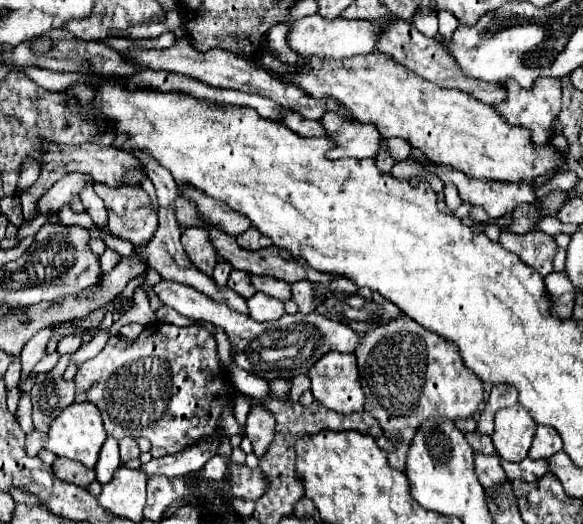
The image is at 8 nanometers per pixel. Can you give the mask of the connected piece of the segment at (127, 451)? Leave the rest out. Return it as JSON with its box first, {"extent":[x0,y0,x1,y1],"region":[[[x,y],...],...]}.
{"extent":[119,437,141,463],"region":[[[129,437],[119,441],[119,451],[121,451],[121,461],[123,461],[123,463],[127,463],[127,461],[131,461],[131,459],[137,459],[137,457],[141,455],[135,439],[129,439]]]}

